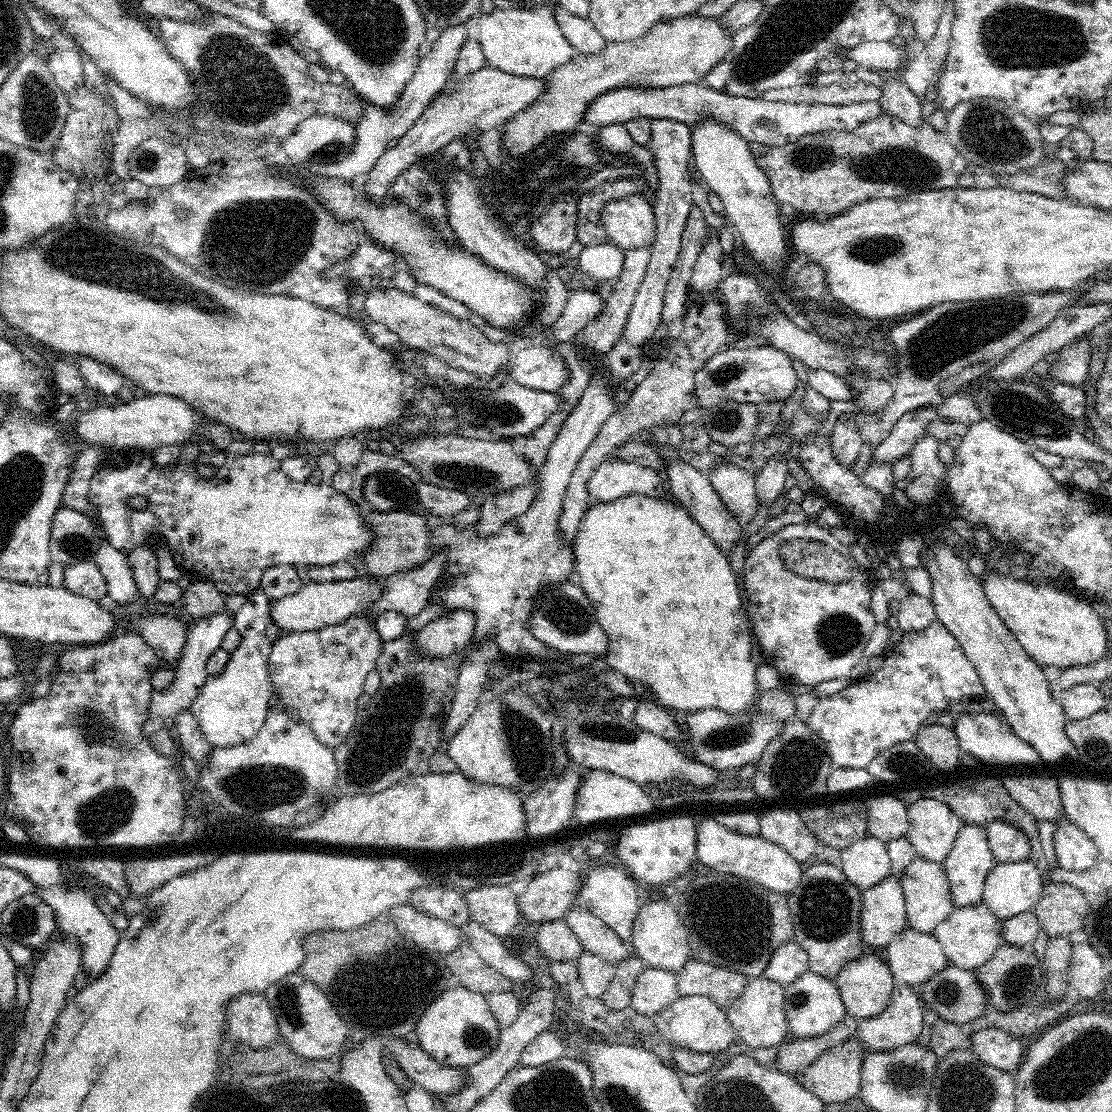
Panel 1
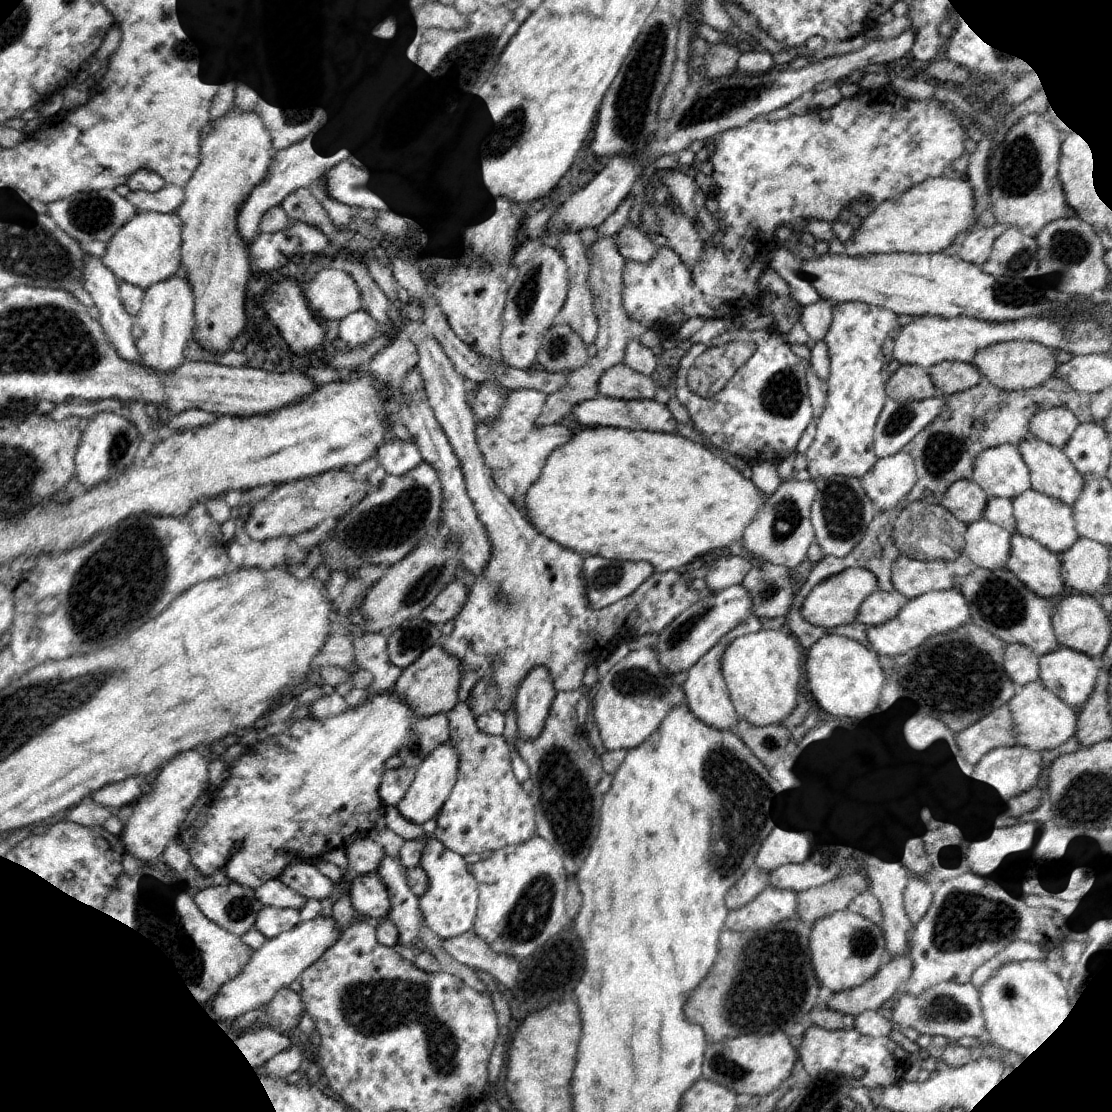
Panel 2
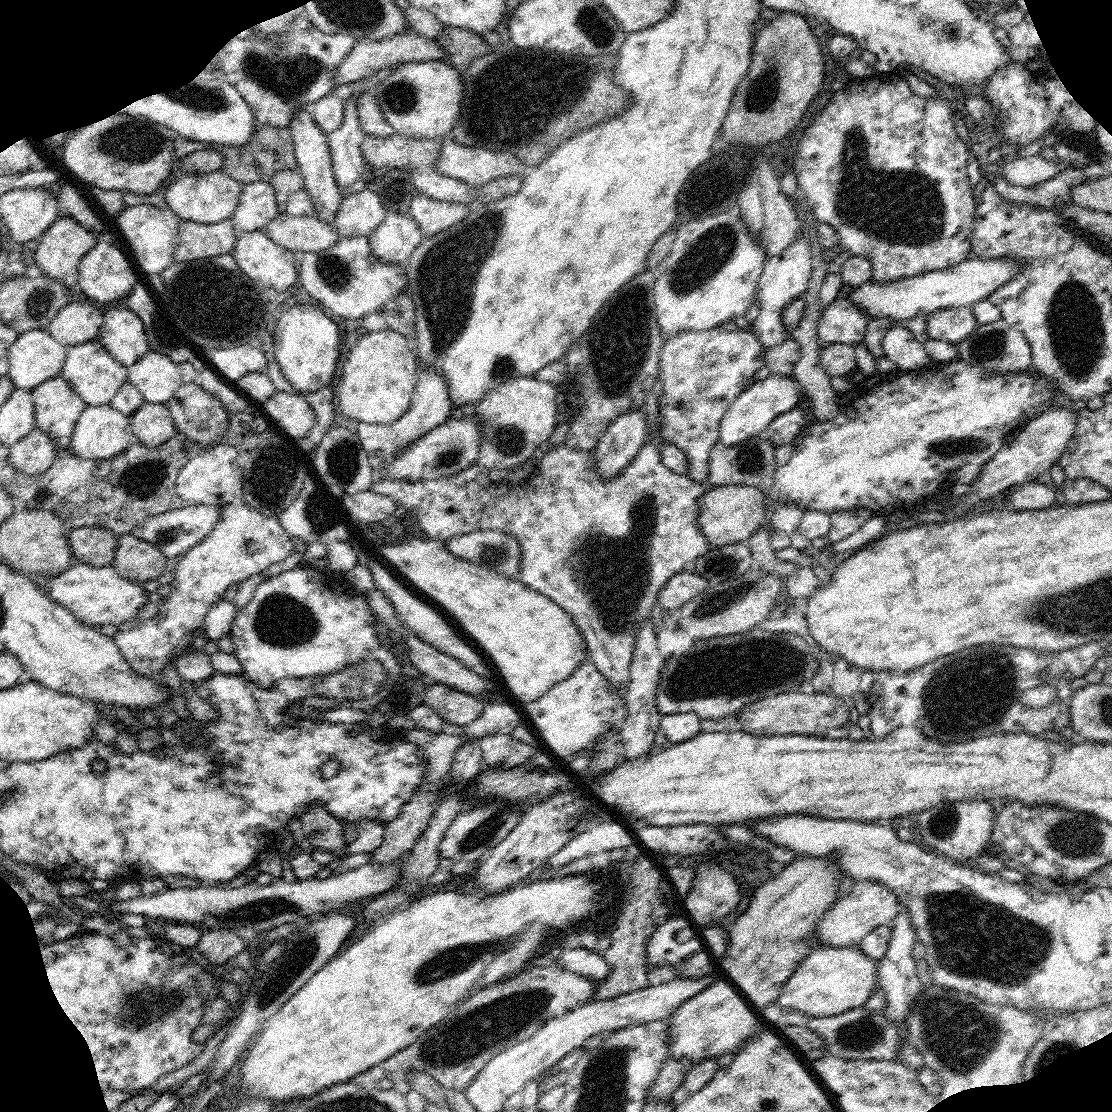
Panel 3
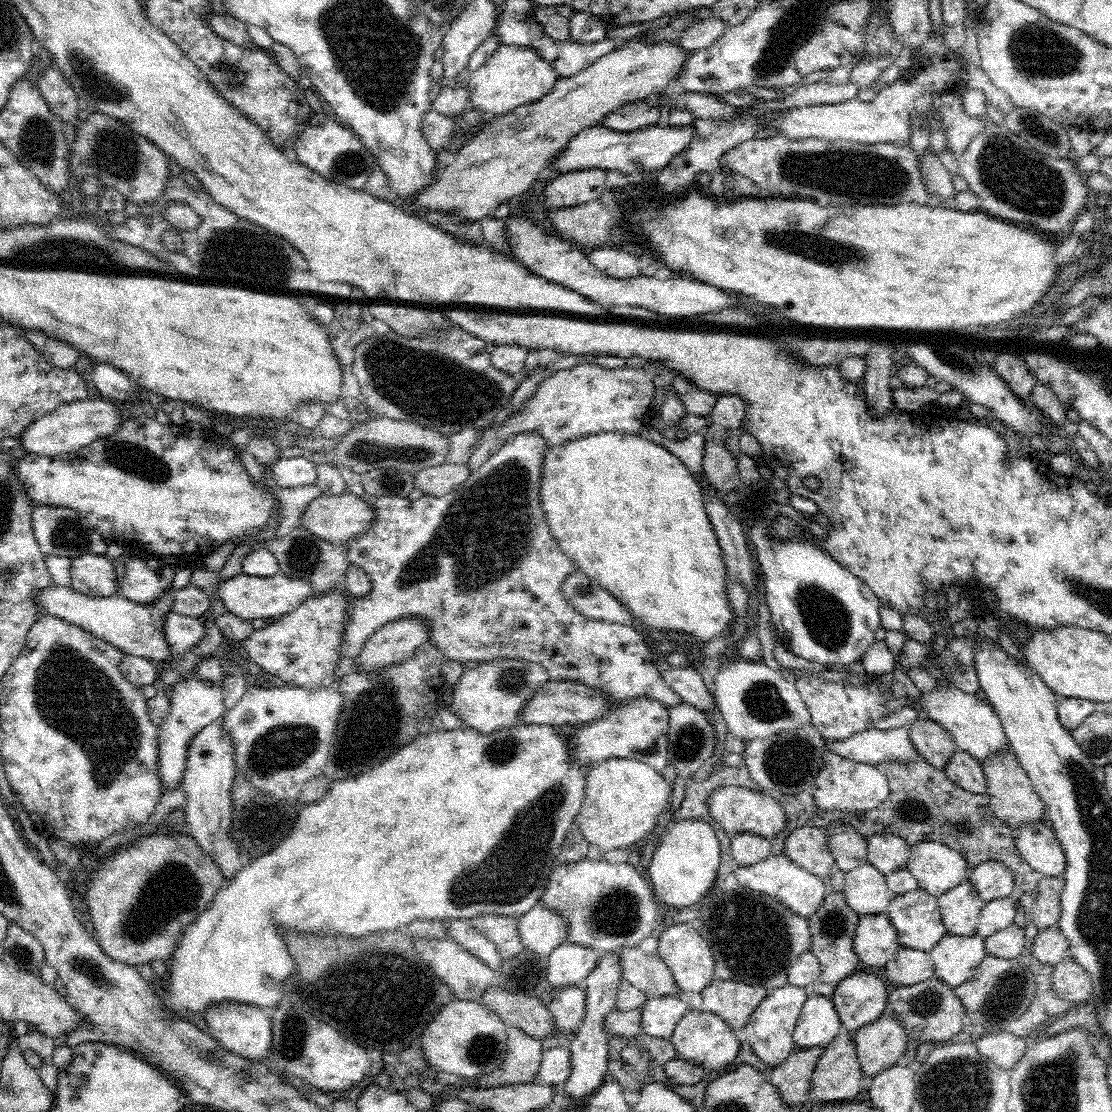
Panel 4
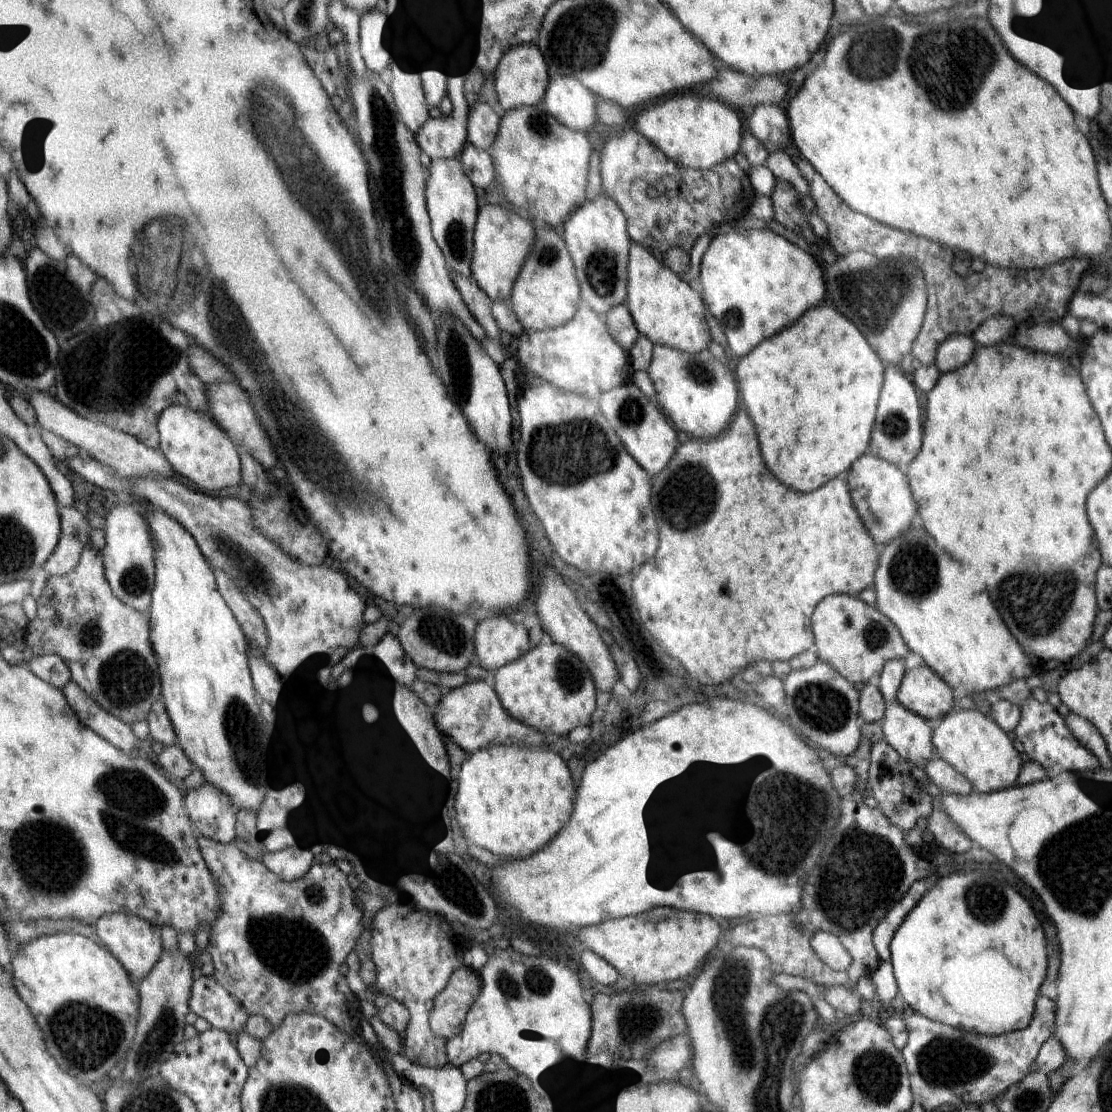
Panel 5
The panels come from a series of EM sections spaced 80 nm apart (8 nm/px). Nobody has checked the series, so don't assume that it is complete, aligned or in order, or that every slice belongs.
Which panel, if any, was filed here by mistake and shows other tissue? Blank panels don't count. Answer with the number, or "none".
5

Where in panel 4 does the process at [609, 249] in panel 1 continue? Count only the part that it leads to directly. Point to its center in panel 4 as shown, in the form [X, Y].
[618, 263]

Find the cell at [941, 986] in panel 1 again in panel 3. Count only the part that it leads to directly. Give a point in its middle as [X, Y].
[27, 303]

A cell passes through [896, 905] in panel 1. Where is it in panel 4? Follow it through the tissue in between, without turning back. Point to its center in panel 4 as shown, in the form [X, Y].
[875, 942]

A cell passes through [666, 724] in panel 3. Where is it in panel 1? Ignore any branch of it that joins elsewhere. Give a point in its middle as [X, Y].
[539, 368]

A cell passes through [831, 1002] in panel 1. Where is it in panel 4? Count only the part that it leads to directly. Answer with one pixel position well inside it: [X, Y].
[819, 1025]

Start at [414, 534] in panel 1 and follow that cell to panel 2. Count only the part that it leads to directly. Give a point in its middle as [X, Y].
[431, 685]

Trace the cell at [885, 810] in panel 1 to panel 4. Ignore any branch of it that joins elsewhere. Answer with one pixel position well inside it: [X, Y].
[887, 854]

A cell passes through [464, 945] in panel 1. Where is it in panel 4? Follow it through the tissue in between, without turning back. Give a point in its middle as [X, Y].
[531, 1015]

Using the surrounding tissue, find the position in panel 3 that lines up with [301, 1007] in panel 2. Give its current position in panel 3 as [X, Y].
[973, 229]

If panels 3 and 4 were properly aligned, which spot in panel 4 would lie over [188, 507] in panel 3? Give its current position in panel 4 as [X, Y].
[881, 763]

